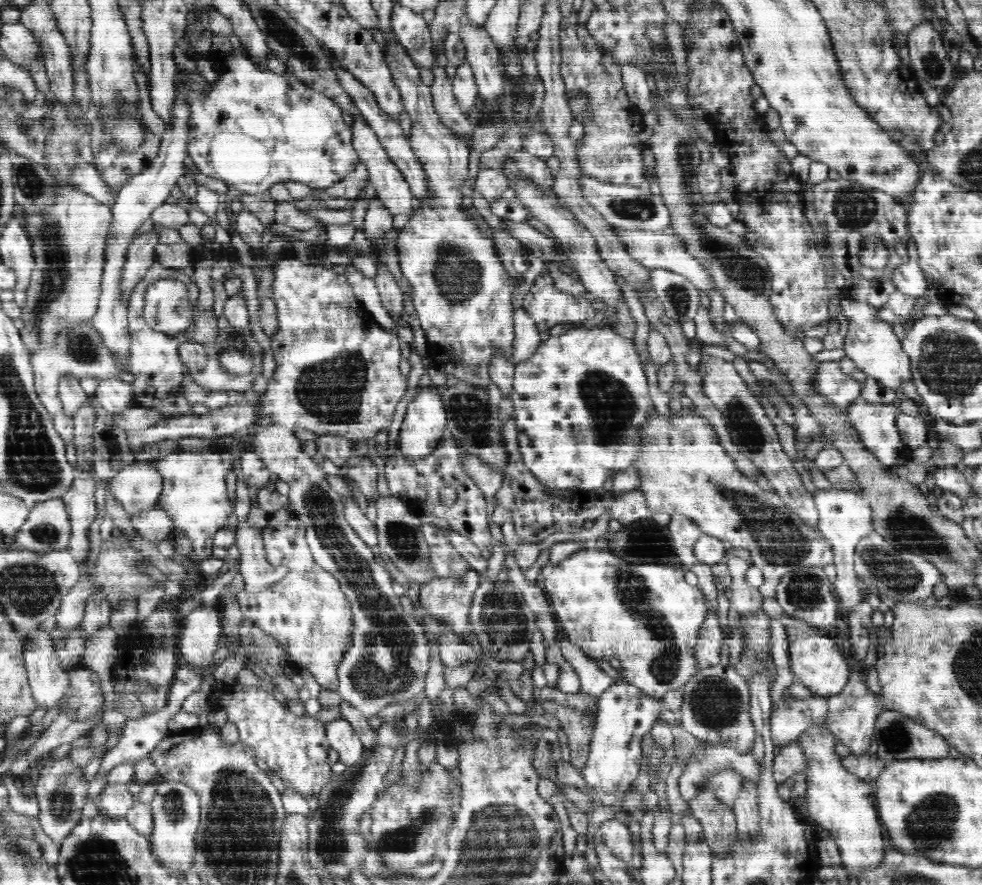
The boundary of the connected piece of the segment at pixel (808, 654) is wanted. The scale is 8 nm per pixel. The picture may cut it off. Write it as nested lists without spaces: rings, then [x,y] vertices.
[[[784,615],[782,620],[787,632],[790,667],[792,667],[794,677],[814,695],[828,698],[831,695],[840,694],[849,680],[848,664],[846,664],[844,654],[836,648],[836,642],[828,638],[828,634],[820,636],[814,627],[803,622],[802,619]]]

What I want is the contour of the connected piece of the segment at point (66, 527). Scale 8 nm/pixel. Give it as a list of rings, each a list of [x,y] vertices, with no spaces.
[[[62,498],[36,502],[29,509],[28,518],[12,540],[12,548],[30,550],[36,554],[50,554],[69,548],[70,517]]]

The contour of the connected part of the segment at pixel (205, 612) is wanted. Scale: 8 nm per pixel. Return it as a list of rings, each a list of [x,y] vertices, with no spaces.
[[[196,608],[186,616],[180,634],[178,655],[196,671],[208,669],[214,662],[218,638],[221,634],[221,618],[218,608]]]

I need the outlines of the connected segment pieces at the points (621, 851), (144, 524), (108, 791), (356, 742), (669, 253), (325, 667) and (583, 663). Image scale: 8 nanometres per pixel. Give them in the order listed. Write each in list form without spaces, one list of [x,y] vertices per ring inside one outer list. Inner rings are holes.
[[[613,817],[604,821],[598,828],[598,833],[602,836],[606,846],[626,863],[632,858],[632,834],[623,822]]]
[[[157,505],[150,509],[143,509],[140,516],[132,520],[132,525],[140,537],[157,544],[157,542],[170,538],[170,533],[176,521],[165,512],[165,509]]]
[[[106,784],[98,799],[91,801],[110,819],[125,817],[136,802],[134,796],[128,792],[126,784]]]
[[[343,719],[332,720],[325,728],[329,746],[338,752],[341,762],[348,766],[360,764],[364,745],[351,724]]]
[[[615,228],[618,239],[622,241],[625,252],[630,255],[638,264],[645,266],[651,270],[656,268],[663,268],[664,270],[671,270],[676,274],[681,274],[688,279],[698,290],[702,290],[704,294],[710,294],[716,283],[712,279],[712,275],[708,270],[700,265],[700,262],[693,258],[683,246],[680,238],[675,235],[668,234],[667,231],[651,232],[651,230],[624,230]]]
[[[281,508],[269,514],[266,526],[261,530],[266,559],[274,568],[286,567],[286,576],[275,581],[268,589],[258,592],[242,592],[239,605],[243,618],[256,623],[266,634],[272,635],[294,668],[308,670],[323,689],[337,691],[338,666],[349,647],[353,631],[351,604],[341,589],[338,579],[316,564],[305,537],[306,525],[289,508]]]
[[[565,630],[560,631],[560,636],[556,644],[561,646],[564,659],[580,677],[580,692],[598,697],[611,686],[612,679],[598,666],[597,660],[584,655],[579,646],[569,641]]]

